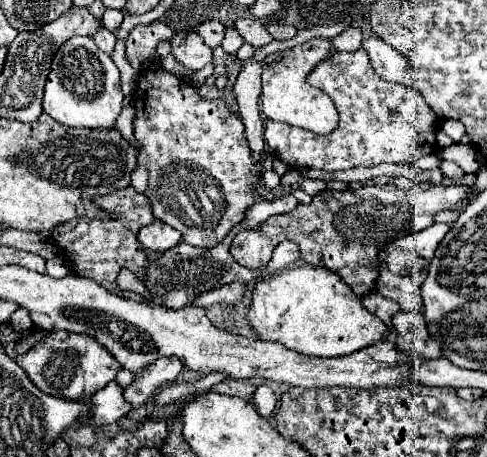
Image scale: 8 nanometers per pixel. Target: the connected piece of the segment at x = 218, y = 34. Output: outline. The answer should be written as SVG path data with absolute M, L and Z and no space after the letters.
M208 18L206 22L202 22L202 26L194 28L200 38L204 38L204 44L210 48L218 48L222 44L225 34L225 27L218 18Z

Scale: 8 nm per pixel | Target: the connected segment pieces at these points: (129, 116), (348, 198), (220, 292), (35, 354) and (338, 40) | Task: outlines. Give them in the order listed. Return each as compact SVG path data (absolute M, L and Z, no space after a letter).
M124 106L122 108L122 114L118 116L118 122L116 122L116 128L122 136L126 136L128 142L132 142L132 146L136 148L136 152L142 150L142 144L136 140L134 136L134 116L136 116L136 110L132 106Z
M392 182L344 192L324 190L316 194L310 204L298 204L292 212L268 218L254 230L240 232L230 246L230 254L238 264L254 270L260 266L252 264L266 264L272 256L272 250L282 240L290 240L298 244L302 260L336 272L358 298L364 298L376 292L380 248L410 232L428 228L438 210L454 210L462 200L468 198L468 194L468 188L458 188L454 184L432 186L428 190L422 190L420 186L400 190Z
M234 282L234 284L226 284L226 286L218 288L218 290L210 290L210 292L206 292L206 294L200 294L200 296L198 296L194 302L190 302L188 306L208 308L208 306L218 304L218 302L228 304L228 306L234 306L236 302L242 300L242 294L244 294L244 284Z
M66 330L46 332L46 338L32 346L28 352L20 354L16 364L26 370L28 378L42 392L64 398L88 398L112 382L122 370L120 362L116 362L116 358L96 338Z
M346 28L342 34L338 34L336 38L332 38L332 42L336 44L336 50L354 52L354 50L358 50L360 44L362 44L360 28Z

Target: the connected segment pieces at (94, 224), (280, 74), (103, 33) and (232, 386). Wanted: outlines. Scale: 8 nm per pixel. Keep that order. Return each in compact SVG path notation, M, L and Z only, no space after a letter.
M134 186L116 190L114 194L108 194L108 196L98 196L94 204L100 206L104 212L116 214L116 218L86 218L86 216L74 218L54 226L50 230L50 238L54 240L56 246L60 246L74 274L90 278L96 284L104 286L106 290L114 290L116 294L122 294L122 288L116 284L116 278L122 268L128 268L130 272L134 272L138 280L144 280L146 276L148 258L136 234L140 226L146 226L154 220L152 206L144 194L134 190Z
M310 38L284 52L274 52L262 62L262 112L266 118L286 122L312 130L316 134L328 134L338 126L338 112L324 90L318 90L306 82L310 70L334 54L334 44L328 38Z
M100 28L98 32L94 32L92 34L92 40L96 42L96 46L100 48L100 50L104 50L106 54L112 54L112 50L114 50L114 34L110 32L110 30L106 30L106 28Z
M226 378L224 382L212 386L212 390L214 390L214 392L228 394L228 396L240 396L240 398L246 398L246 396L250 396L250 394L256 390L256 386L252 386L252 384L244 382L244 380L232 380L232 378Z

